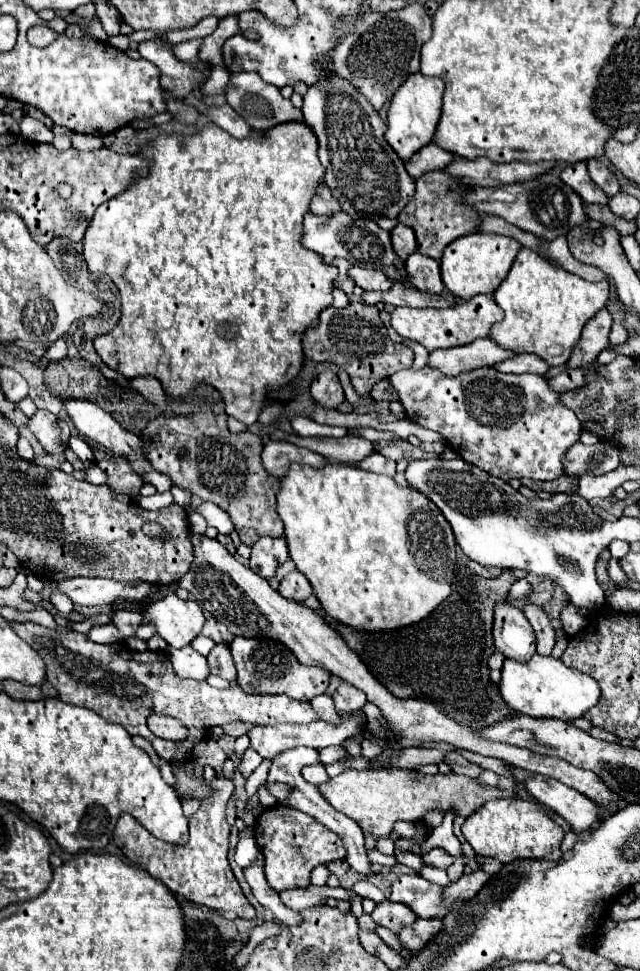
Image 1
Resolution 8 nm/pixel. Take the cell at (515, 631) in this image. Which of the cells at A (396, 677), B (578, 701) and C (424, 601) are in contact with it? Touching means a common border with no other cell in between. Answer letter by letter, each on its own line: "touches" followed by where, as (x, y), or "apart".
A: touches (493, 623)
B: touches (520, 661)
C: apart

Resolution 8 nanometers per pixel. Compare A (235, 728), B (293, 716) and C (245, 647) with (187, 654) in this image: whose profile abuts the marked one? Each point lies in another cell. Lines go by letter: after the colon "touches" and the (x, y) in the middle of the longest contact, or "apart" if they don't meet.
A: apart
B: touches (177, 673)
C: apart

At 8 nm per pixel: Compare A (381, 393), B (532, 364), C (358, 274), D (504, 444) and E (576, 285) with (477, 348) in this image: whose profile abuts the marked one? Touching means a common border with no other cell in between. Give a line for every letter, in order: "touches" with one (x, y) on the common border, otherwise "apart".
A: apart
B: touches (503, 359)
C: apart
D: touches (456, 375)
E: touches (500, 345)

